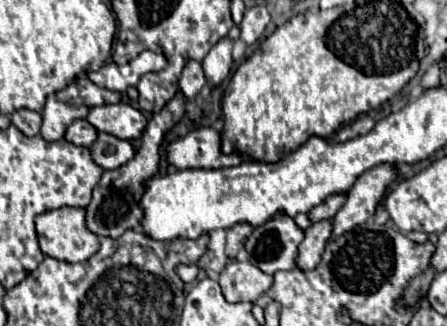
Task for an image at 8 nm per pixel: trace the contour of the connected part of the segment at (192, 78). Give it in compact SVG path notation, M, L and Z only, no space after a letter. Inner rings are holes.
M188 61L182 71L182 77L178 81L178 87L184 93L186 101L192 101L204 85L206 85L206 77L204 77L202 65L198 61Z

